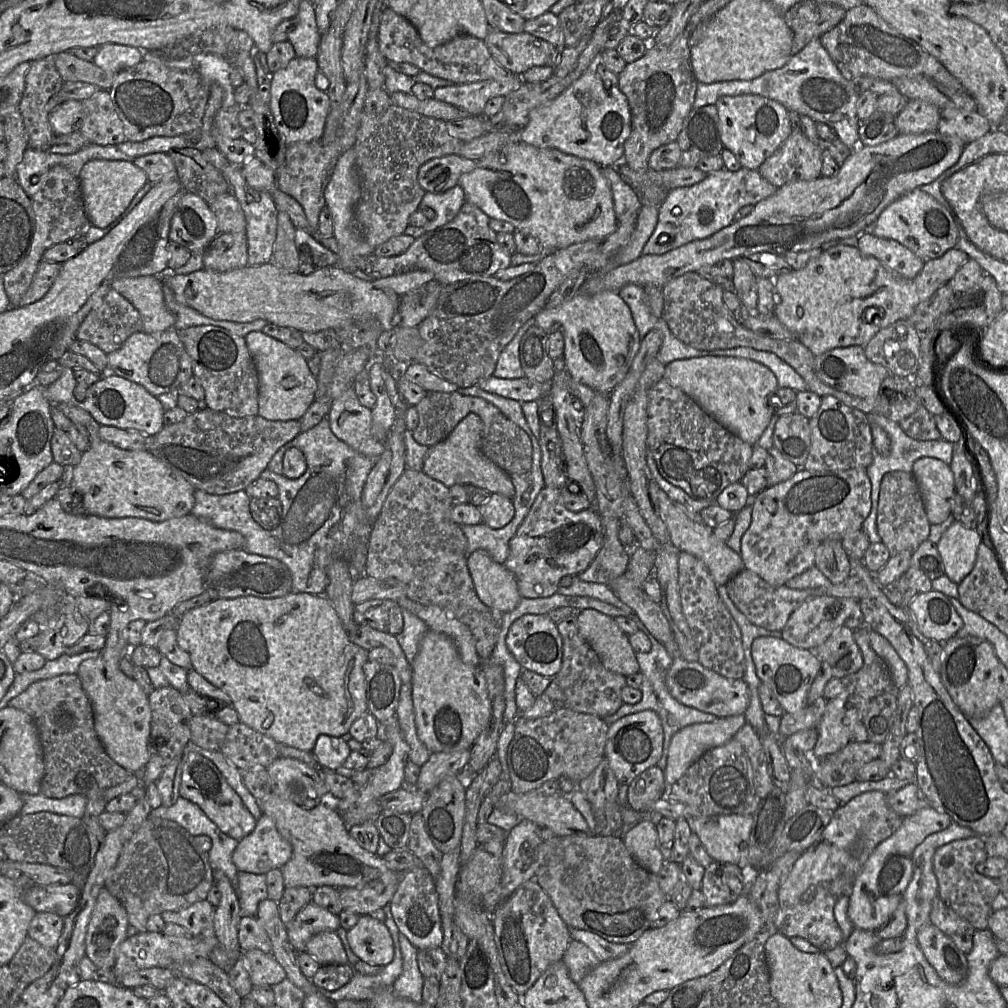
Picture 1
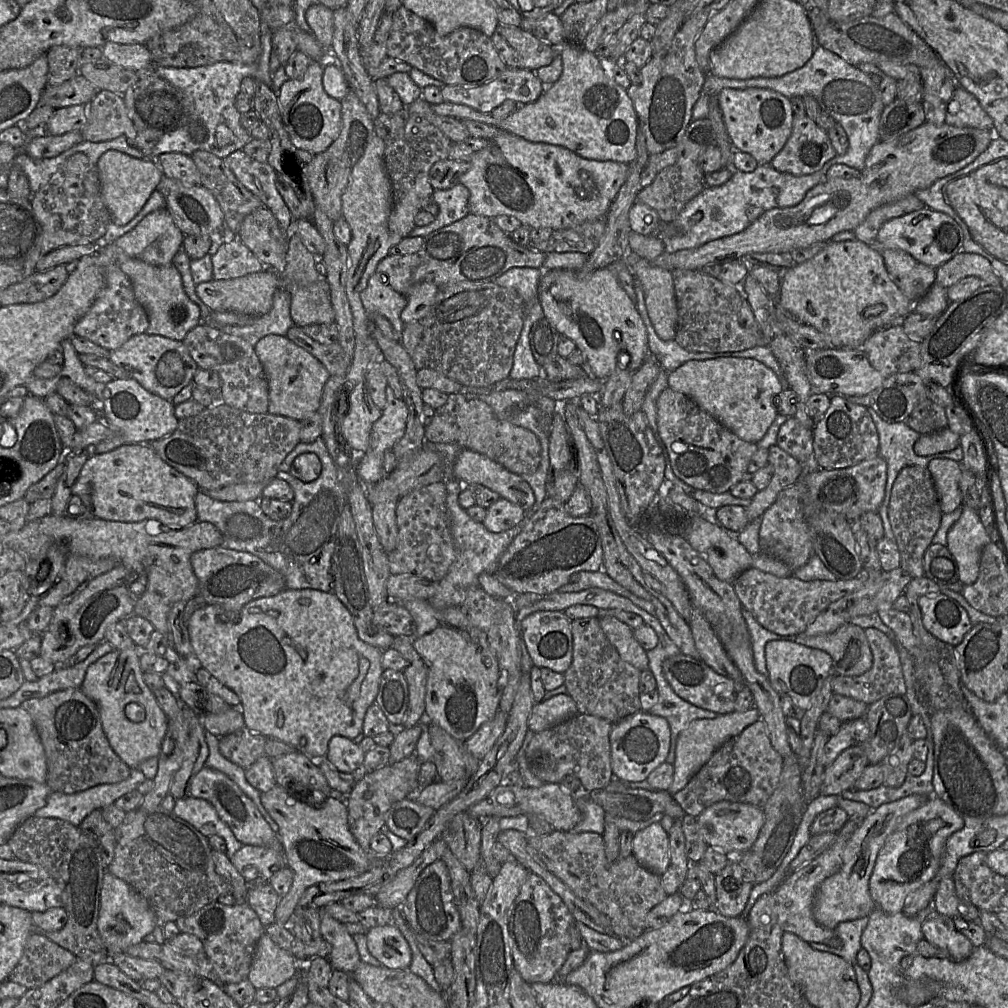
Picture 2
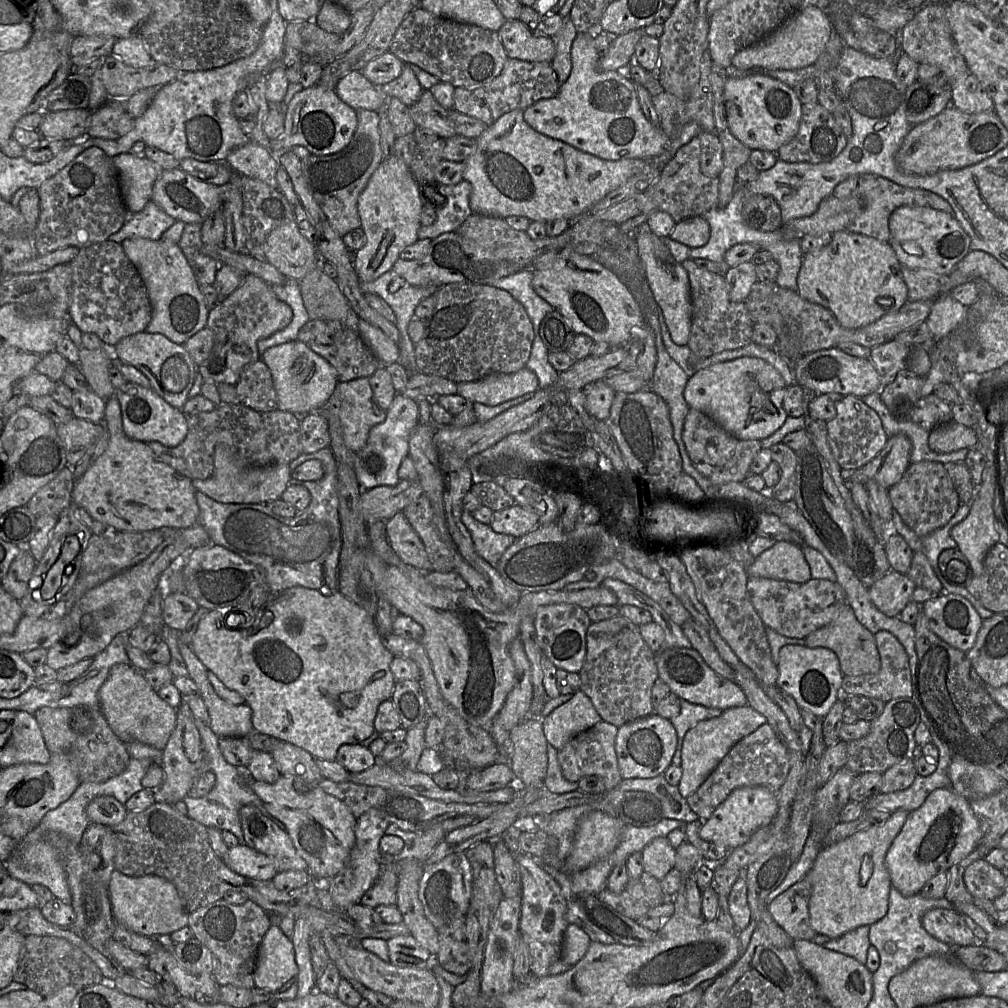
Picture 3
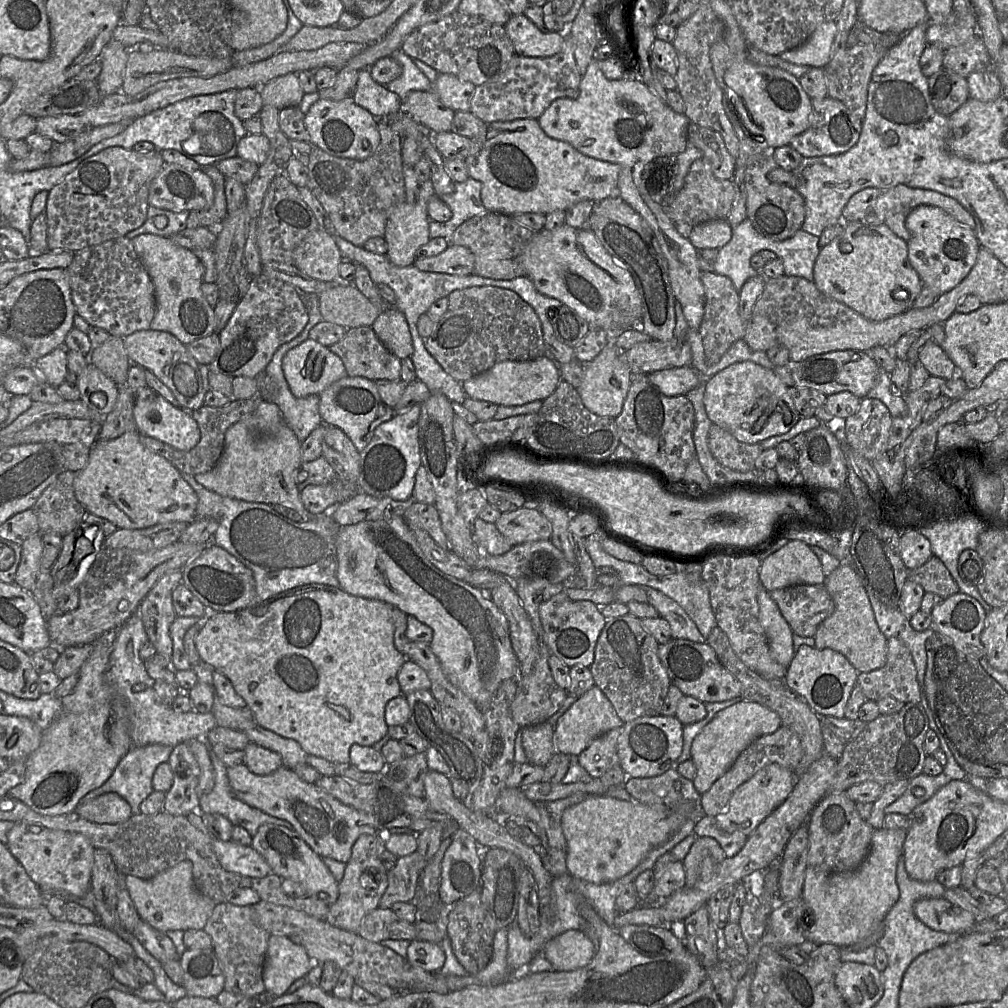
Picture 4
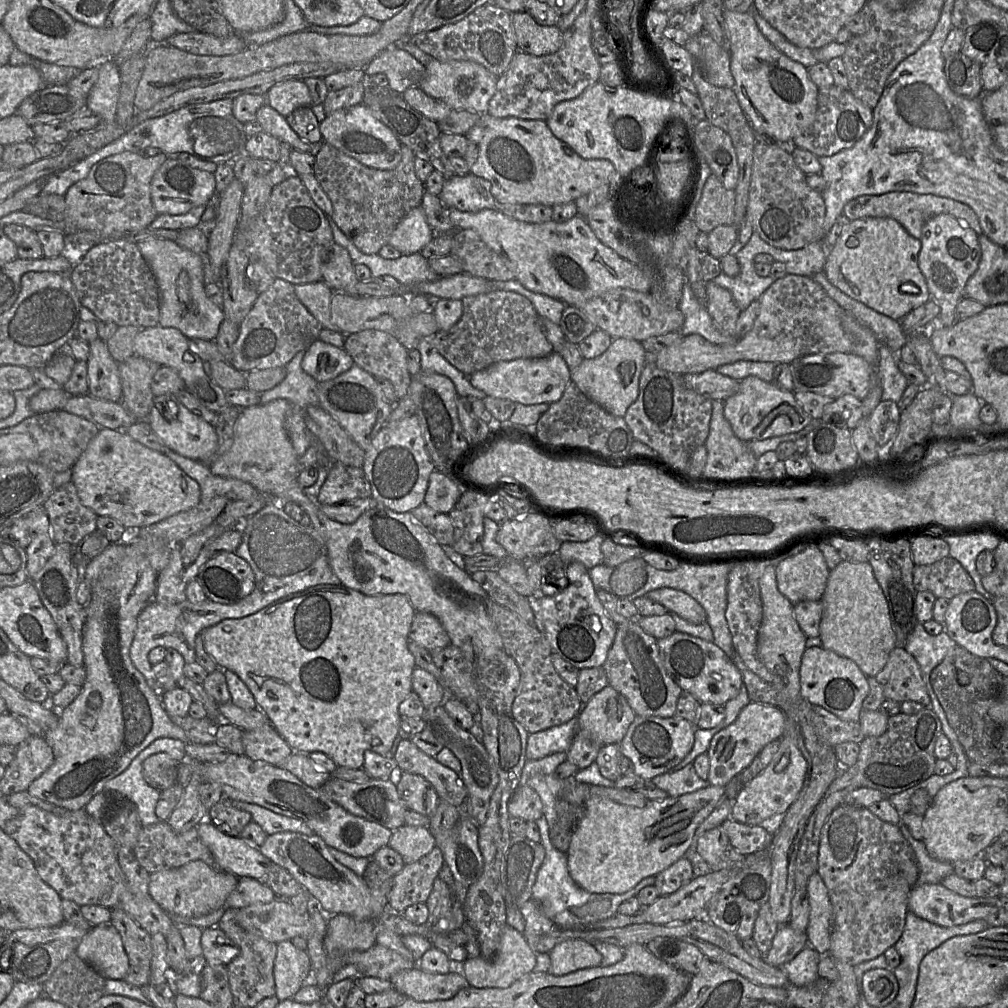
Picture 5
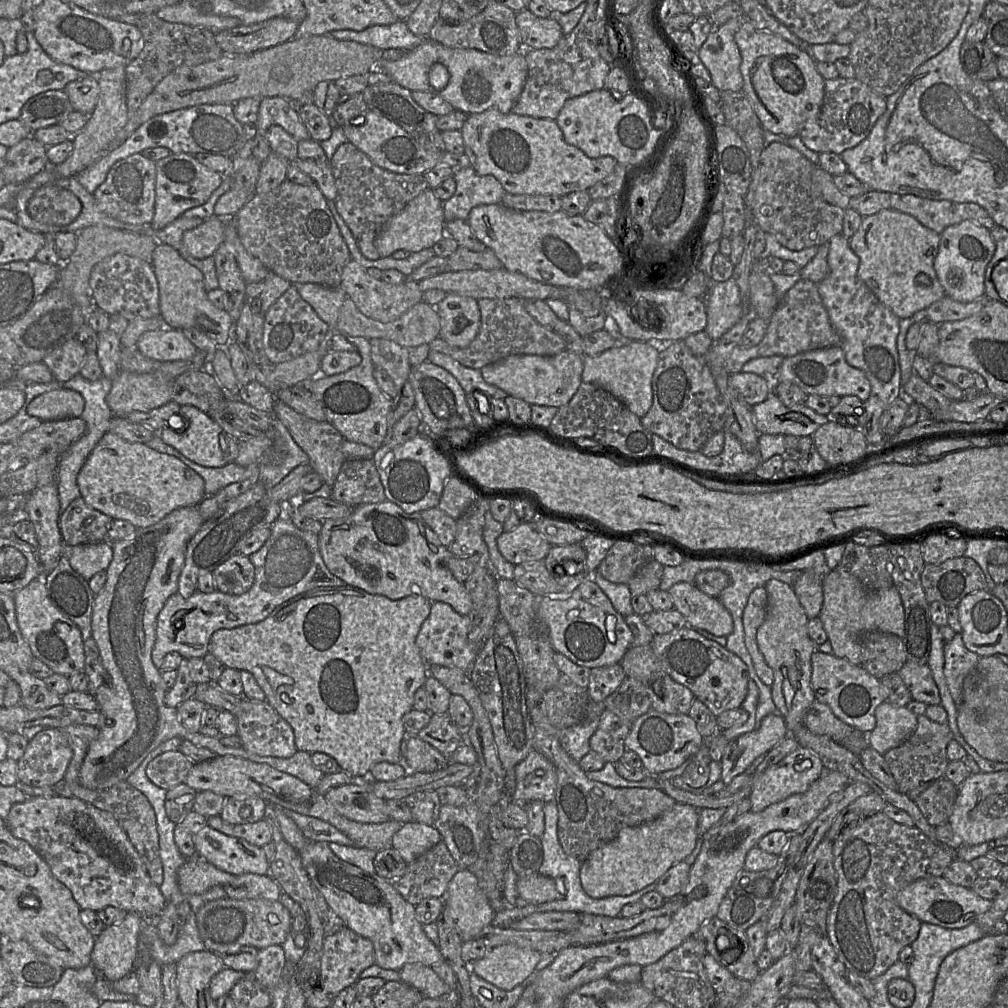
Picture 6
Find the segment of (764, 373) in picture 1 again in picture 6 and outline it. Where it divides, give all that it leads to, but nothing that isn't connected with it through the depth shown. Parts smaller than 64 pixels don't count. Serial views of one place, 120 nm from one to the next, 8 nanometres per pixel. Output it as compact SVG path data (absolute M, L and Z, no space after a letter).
M773 391L763 402L753 405L752 412L755 426L760 434L812 436L819 427L829 422L827 415L818 414L804 404L784 405Z

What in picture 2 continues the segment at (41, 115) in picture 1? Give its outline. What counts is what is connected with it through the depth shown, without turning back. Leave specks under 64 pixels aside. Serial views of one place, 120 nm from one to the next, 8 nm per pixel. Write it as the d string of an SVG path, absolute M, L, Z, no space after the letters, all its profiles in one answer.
M57 45L46 52L48 62L47 87L58 86L77 73L82 48Z

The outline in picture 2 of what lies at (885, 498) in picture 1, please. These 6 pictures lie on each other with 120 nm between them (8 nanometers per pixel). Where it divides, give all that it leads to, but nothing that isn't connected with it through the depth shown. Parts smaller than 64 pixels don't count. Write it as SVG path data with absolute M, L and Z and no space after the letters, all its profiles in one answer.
M904 467L891 489L888 518L901 555L901 567L912 578L924 577L923 558L939 529L943 513L932 476L927 467Z

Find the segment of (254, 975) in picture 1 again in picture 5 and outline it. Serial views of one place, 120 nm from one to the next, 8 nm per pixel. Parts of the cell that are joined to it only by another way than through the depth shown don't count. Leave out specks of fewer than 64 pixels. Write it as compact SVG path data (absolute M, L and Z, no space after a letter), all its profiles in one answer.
M291 941L277 943L273 975L275 996L280 1000L293 999L297 991L310 980L310 957Z

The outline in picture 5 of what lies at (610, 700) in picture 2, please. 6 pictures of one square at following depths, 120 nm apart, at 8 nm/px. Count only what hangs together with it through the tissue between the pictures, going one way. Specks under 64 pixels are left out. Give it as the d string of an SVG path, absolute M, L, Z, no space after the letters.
M628 620L617 626L615 639L602 666L609 685L626 698L636 716L673 717L683 690L665 669L657 640L646 633L636 620Z

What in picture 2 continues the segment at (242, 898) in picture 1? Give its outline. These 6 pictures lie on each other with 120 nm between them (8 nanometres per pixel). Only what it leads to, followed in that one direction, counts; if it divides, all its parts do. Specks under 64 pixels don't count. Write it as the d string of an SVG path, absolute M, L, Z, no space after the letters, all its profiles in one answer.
M247 882L246 903L256 912L264 927L275 922L279 896L269 882Z

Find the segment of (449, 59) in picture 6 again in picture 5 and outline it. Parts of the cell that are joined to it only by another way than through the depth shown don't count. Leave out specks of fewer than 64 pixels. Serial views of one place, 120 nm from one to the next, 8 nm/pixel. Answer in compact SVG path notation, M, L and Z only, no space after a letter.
M432 58L425 66L425 73L418 86L429 96L447 103L452 109L484 114L487 112L489 101L496 91L498 78L476 62L442 62Z

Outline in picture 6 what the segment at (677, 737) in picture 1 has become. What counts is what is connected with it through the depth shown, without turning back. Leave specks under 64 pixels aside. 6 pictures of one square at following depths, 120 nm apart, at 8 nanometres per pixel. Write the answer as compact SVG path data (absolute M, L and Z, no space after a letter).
M779 713L764 716L758 728L729 741L720 760L720 780L729 784L757 757L773 749L787 735L788 729Z

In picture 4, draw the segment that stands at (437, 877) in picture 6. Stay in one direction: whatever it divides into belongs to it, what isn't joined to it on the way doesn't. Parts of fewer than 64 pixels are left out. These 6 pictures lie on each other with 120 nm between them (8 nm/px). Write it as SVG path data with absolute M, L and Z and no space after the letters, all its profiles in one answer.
M417 851L398 857L395 866L388 870L388 886L379 906L391 908L396 902L413 902L426 865L426 860Z

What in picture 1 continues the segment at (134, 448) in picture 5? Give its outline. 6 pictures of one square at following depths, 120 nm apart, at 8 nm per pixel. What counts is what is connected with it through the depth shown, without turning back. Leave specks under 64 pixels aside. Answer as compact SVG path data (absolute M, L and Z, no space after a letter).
M97 424L97 429L93 431L88 431L89 435L89 446L86 451L83 452L80 462L72 467L66 468L69 473L69 485L80 495L83 506L86 509L86 512L90 515L96 515L105 518L126 518L126 517L137 517L151 520L154 522L162 522L172 518L178 518L191 514L191 511L195 505L195 487L184 479L181 475L175 473L171 470L165 463L160 461L154 454L149 450L124 450L115 445L102 440L99 437L99 428L101 425Z

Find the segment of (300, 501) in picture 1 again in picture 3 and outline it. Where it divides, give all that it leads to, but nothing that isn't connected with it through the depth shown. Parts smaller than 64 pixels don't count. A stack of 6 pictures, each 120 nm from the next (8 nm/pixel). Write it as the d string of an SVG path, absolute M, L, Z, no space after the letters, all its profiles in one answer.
M325 447L314 453L301 453L289 463L291 471L310 459L316 459L322 463L324 474L316 481L290 479L291 484L305 487L311 495L308 507L292 518L274 514L265 504L219 503L200 491L195 492L199 508L198 524L208 533L210 543L222 546L256 565L264 573L272 593L295 586L321 592L338 590L342 538L337 461L330 447Z

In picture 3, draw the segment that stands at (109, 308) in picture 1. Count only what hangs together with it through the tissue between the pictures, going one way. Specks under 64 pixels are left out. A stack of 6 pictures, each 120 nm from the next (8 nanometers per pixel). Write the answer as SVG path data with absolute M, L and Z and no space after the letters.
M106 240L79 250L78 255L69 263L71 283L69 289L69 320L82 333L96 334L104 346L113 348L123 338L145 331L152 308L145 284L120 243Z

